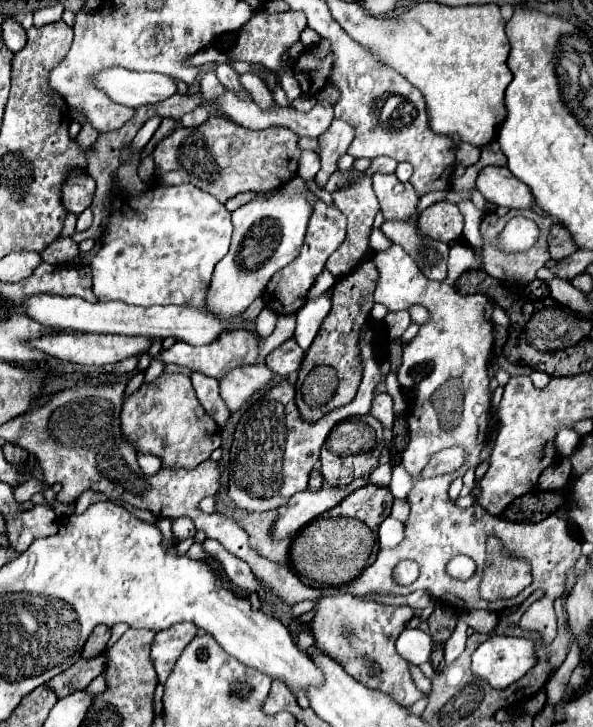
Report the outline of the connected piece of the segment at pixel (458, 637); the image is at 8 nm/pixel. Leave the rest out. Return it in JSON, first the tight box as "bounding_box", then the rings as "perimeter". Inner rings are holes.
{"bounding_box":[442,615,468,663],"perimeter":[[[458,615],[458,621],[456,621],[456,627],[454,627],[454,631],[452,631],[452,635],[444,641],[444,645],[442,645],[442,649],[444,649],[444,659],[446,659],[446,663],[452,663],[462,651],[464,651],[464,643],[466,643],[466,629],[468,629],[468,625],[464,623],[464,619],[462,619],[462,615]]]}

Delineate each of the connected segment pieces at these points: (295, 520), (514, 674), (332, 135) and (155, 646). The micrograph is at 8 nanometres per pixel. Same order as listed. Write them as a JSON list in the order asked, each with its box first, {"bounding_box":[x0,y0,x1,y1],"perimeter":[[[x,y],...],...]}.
[{"bounding_box":[274,479,366,539],"perimeter":[[[354,479],[348,487],[330,487],[324,483],[318,491],[306,489],[302,493],[296,493],[284,507],[278,509],[278,519],[274,523],[276,539],[282,539],[284,535],[294,537],[296,531],[300,531],[312,519],[320,517],[324,511],[336,507],[346,495],[362,485],[366,485],[366,479]]]},{"bounding_box":[470,635,536,689],"perimeter":[[[492,635],[472,653],[470,671],[478,679],[484,679],[492,689],[504,689],[506,683],[518,681],[534,665],[536,665],[536,653],[534,653],[534,641],[532,639],[510,637],[510,635]]]},{"bounding_box":[316,119,354,187],"perimeter":[[[334,119],[330,123],[328,131],[324,131],[324,135],[320,135],[318,151],[316,151],[318,157],[320,157],[320,163],[322,163],[322,167],[316,175],[318,187],[324,187],[328,177],[338,169],[338,159],[346,153],[352,139],[354,139],[354,131],[342,119]]]},{"bounding_box":[152,623,196,683],"perimeter":[[[176,623],[160,633],[156,633],[152,643],[152,663],[158,675],[158,681],[164,683],[168,679],[170,671],[174,669],[178,657],[182,655],[184,647],[196,637],[196,625],[194,623]]]}]

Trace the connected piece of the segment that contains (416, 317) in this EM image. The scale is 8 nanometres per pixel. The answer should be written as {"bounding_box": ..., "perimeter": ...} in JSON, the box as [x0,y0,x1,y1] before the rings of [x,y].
{"bounding_box":[409,305,430,325],"perimeter":[[[413,305],[409,308],[412,321],[422,325],[426,323],[430,316],[426,308],[421,305]]]}

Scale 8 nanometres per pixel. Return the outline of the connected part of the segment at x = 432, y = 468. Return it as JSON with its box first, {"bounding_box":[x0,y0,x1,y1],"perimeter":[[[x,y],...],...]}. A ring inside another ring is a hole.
{"bounding_box":[420,447,464,477],"perimeter":[[[460,447],[444,449],[430,459],[430,463],[426,465],[420,475],[422,477],[432,477],[432,475],[440,475],[440,473],[450,473],[450,471],[458,469],[462,463],[464,463],[464,451]]]}

